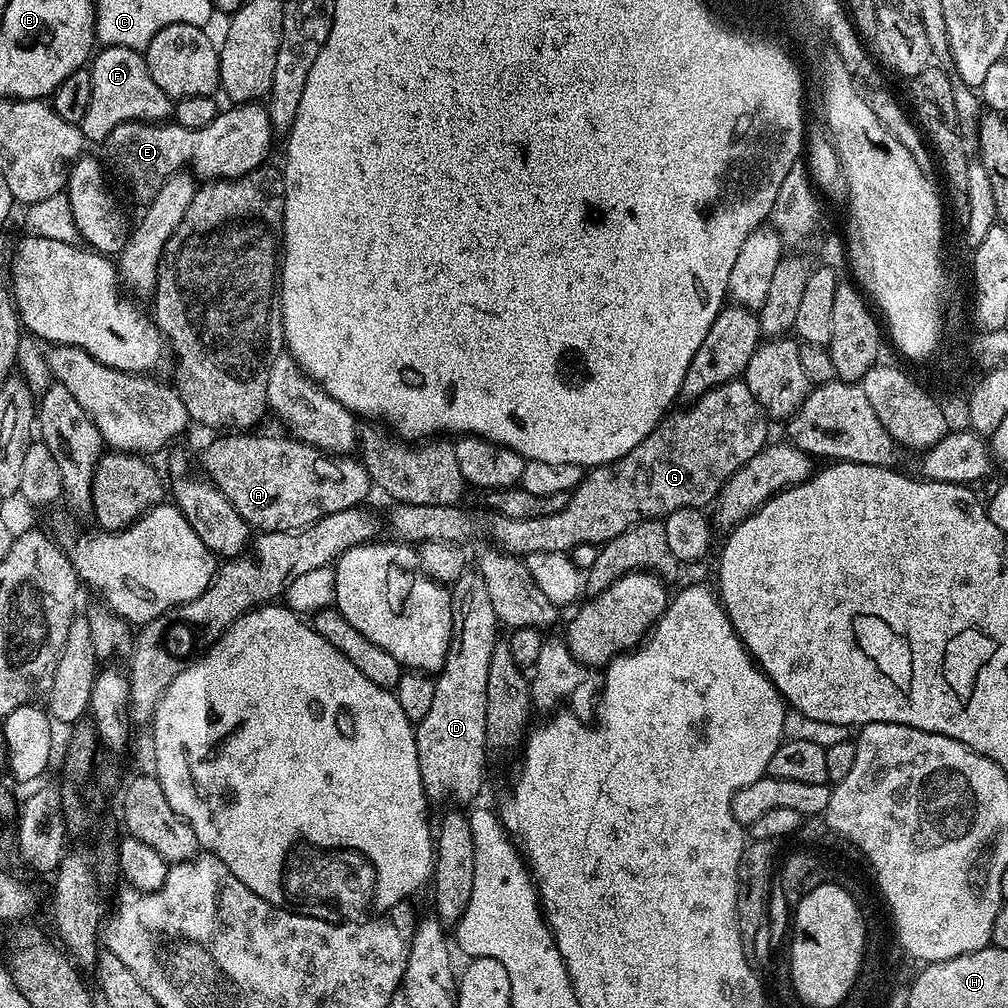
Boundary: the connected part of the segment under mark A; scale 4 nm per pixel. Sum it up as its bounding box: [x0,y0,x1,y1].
[200,434,373,532]

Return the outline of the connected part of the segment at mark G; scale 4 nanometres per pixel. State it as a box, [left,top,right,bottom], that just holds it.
[495,378,770,558]

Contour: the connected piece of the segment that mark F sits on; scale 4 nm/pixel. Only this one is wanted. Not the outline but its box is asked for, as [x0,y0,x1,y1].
[79,47,174,142]

